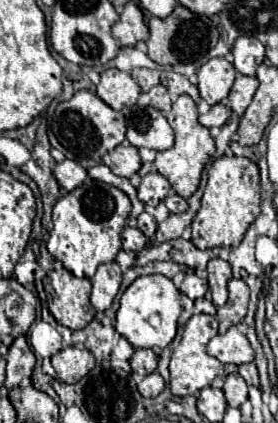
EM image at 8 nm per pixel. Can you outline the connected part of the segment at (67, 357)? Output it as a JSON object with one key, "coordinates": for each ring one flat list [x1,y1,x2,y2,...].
{"coordinates":[[67,347,55,353,51,357,51,363,61,381,77,383,81,377,85,377,93,369,95,357,85,347]]}

